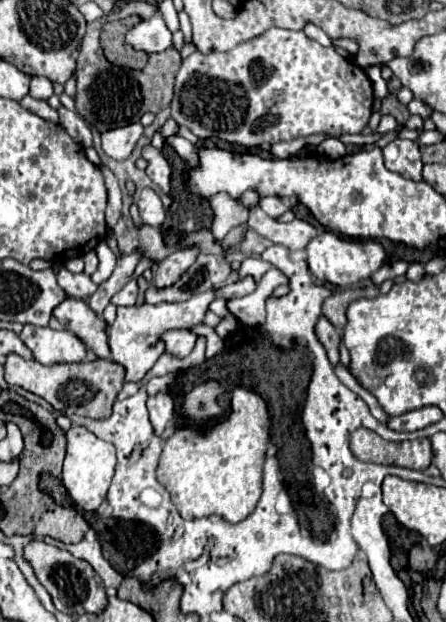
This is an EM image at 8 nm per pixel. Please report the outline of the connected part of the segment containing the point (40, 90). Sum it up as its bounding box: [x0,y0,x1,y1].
[29,77,53,101]

